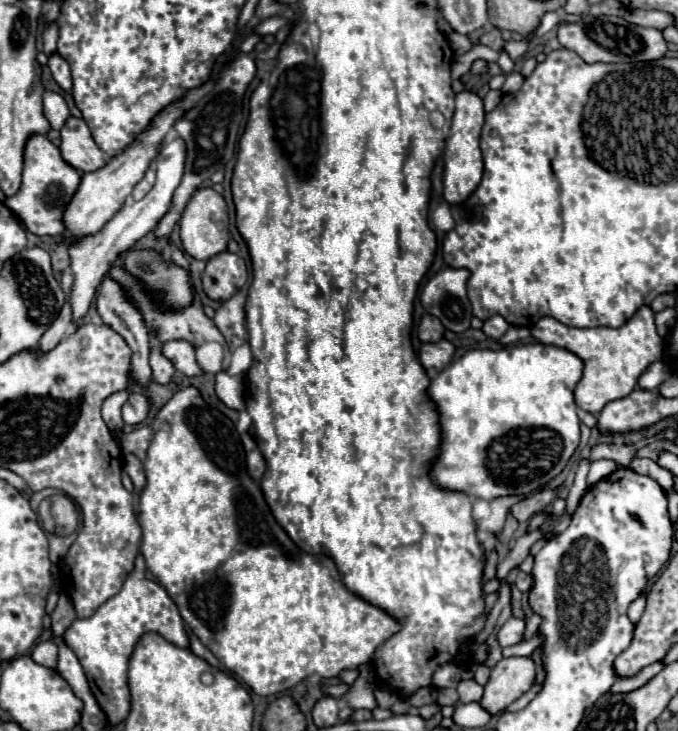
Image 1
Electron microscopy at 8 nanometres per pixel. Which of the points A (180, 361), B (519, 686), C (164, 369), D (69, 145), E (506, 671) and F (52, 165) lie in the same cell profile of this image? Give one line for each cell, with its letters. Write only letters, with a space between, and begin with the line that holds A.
A
B E
C
D
F

